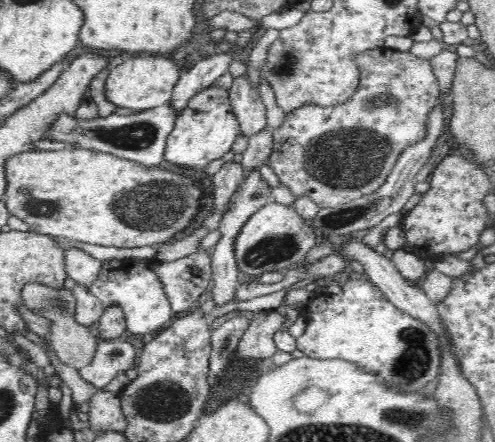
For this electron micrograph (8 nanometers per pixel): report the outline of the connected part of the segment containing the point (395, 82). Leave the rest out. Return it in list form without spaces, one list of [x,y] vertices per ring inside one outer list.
[[[383,47],[356,56],[356,65],[360,73],[359,86],[348,101],[328,108],[306,104],[285,113],[282,124],[268,130],[271,149],[265,158],[266,166],[278,176],[280,187],[288,189],[295,198],[309,198],[319,208],[346,204],[378,191],[402,151],[426,138],[426,122],[439,102],[438,79],[430,63],[412,52],[396,52]]]

